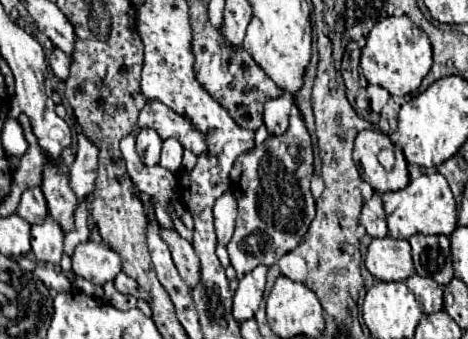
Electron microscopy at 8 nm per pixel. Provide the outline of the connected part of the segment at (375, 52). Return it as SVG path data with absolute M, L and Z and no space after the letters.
M409 16L385 18L373 26L367 44L361 50L361 68L369 84L383 86L393 96L405 96L419 88L423 76L431 70L431 44L427 34L415 26Z

